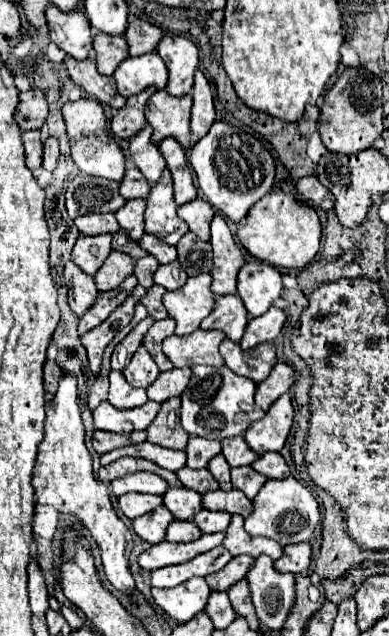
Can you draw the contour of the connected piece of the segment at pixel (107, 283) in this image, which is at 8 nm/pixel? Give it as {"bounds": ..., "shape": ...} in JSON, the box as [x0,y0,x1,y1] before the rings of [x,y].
{"bounds":[94,252,134,292],"shape":[[[112,252],[106,262],[102,264],[102,268],[98,270],[98,274],[94,276],[96,280],[96,288],[100,292],[108,292],[118,288],[134,270],[134,258],[130,258],[124,252]]]}

